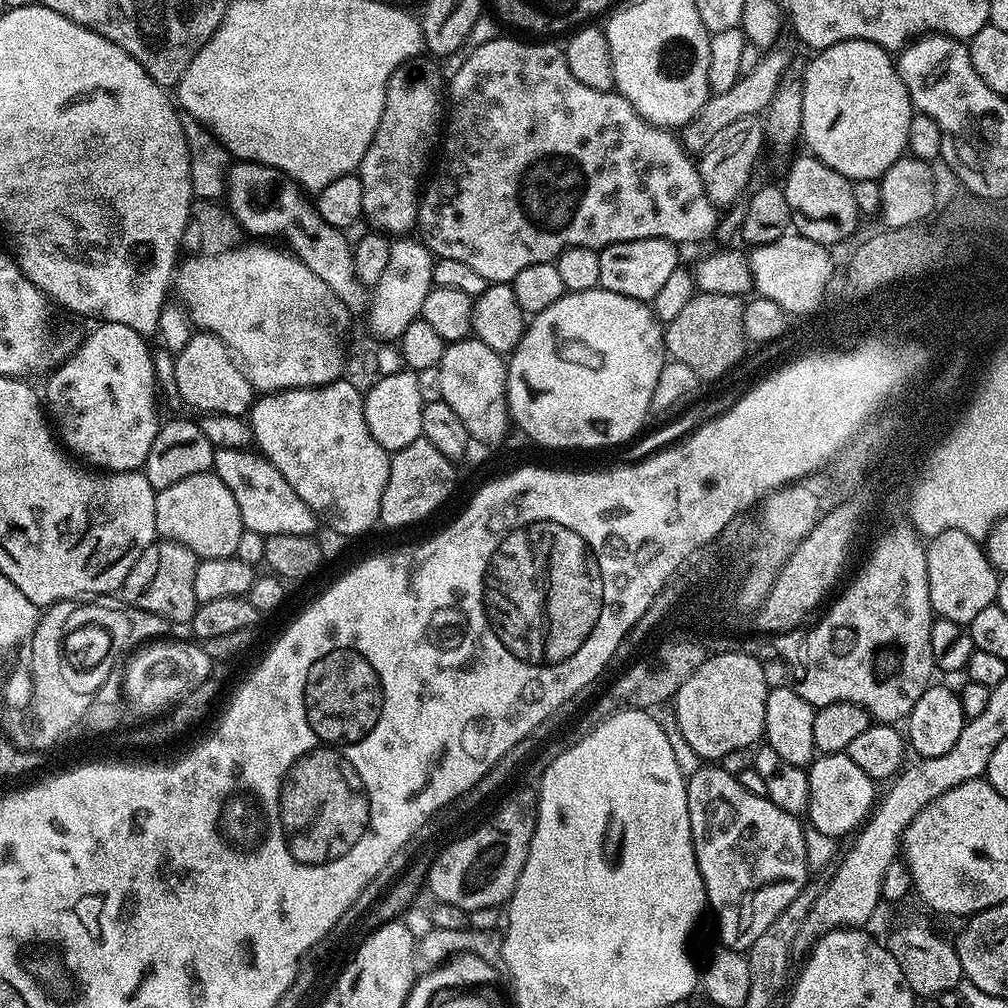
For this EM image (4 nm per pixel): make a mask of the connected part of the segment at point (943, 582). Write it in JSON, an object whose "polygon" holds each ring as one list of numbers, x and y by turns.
{"polygon":[[946,530,931,537,926,544,926,578,930,586,930,606,941,620,968,625,986,606,996,603,1000,576,988,561,981,541,962,534,962,530]]}

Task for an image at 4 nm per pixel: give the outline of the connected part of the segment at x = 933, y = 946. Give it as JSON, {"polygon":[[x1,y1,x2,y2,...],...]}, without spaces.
{"polygon":[[908,920,900,924,886,939,889,954,902,966,906,982,917,998,941,996,943,992,956,992,964,980,962,962,958,962,956,945,951,939,939,936,934,929,928,928,924,920]]}

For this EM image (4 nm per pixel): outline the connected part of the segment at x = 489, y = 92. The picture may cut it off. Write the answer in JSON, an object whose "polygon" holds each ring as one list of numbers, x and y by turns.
{"polygon":[[520,38,520,39,524,39,524,40,488,40,488,41,486,41,486,42,485,42,485,44,480,44,480,45,478,45,478,46,477,46,477,48,476,48,476,49,474,49,474,50,473,50,473,52,472,52,472,53,470,53,470,54,469,54,469,56,468,56,468,57,466,57,466,58,465,58,465,60,464,60,464,61,462,61,462,62,461,62,461,64,460,64,460,69,458,69,458,70,457,70,457,72,456,72,456,73,454,73,454,74,453,74,453,76,452,76,452,80,451,80,451,76,450,76,450,83,449,83,449,84,448,84,448,85,447,85,447,88,446,88,446,127,445,127,445,128,444,128,444,129,443,129,443,132,442,132,442,147,441,147,441,148,440,148,440,149,439,149,439,152,438,152,438,160,439,160,439,156,440,156,440,165,438,165,438,166,437,166,437,168,436,168,436,173,434,173,434,174,433,174,433,176,432,176,432,181,430,181,430,180,431,180,431,176,430,176,430,179,429,179,429,180,428,180,428,181,427,181,427,184,426,184,426,187,425,187,425,188,424,188,424,189,423,189,423,192,422,192,422,195,421,195,421,198,420,198,420,209,419,209,419,210,418,210,418,218,417,218,417,219,416,219,416,222,417,222,417,225,418,225,418,236,419,236,419,239,421,239,421,240,423,240,423,241,424,241,424,244,425,244,425,245,426,245,426,247,427,247,427,248,428,248,428,251,429,251,429,252,431,252,431,253,432,253,432,255,433,255,433,257,436,257,436,258,455,258,455,260,457,260,457,262,466,262,466,266,470,266,470,267,471,267,471,268,473,268,473,270,474,270,474,271,475,271,475,272,477,272,477,273,478,273,478,274,482,274,482,278,486,278,486,279,487,279,487,280,488,280,488,282,489,282,489,284,511,284,511,282,512,282,512,279,514,279,514,277,516,277,516,276,517,276,517,274,518,274,518,273,520,273,520,271,522,271,522,270,526,270,526,266,534,266,534,265,535,265,535,264,547,264,547,263,549,263,549,262,552,262,552,261,555,261,555,258,556,258,556,256,557,256,557,255,558,255,558,254,562,254,562,250,563,250,563,249,564,249,564,248,569,248,569,247,570,247,570,246,586,246,586,247,587,247,587,248,595,248,595,249,597,249,597,250,599,250,599,249,601,249,601,248,605,248,605,247,606,247,606,246,610,246,610,245,611,245,611,244,617,244,617,243,618,243,618,242,626,242,626,241,627,241,627,240,637,240,637,239,638,239,638,238,666,238,666,239,667,239,667,240,671,240,671,241,672,241,672,243,673,243,673,244,675,244,675,245,677,245,677,246,685,246,685,245,684,245,684,244,692,244,692,243,694,243,694,242,695,242,695,240,704,240,704,239,706,239,706,238,707,238,707,236,708,236,708,238,709,238,709,237,711,237,711,236,712,236,712,235,713,235,713,233,715,233,715,231,716,231,716,226,717,226,717,224,718,224,718,223,719,223,719,221,720,221,720,219,721,219,721,217,722,217,722,216,721,216,721,213,720,213,720,212,718,212,718,213,716,213,716,211,718,211,718,208,717,208,717,205,716,205,716,204,715,204,715,203,714,203,714,201,713,201,713,199,712,199,712,197,711,197,711,196,709,196,709,195,708,195,708,192,707,192,707,191,706,191,706,189,705,189,705,188,704,188,704,180,703,180,703,179,702,179,702,178,701,178,701,176,700,176,700,169,699,169,699,167,698,167,698,164,697,164,697,161,696,161,696,160,695,160,695,159,693,159,693,157,692,157,692,156,691,156,691,155,690,155,690,153,689,153,689,152,687,152,687,150,685,150,685,149,684,149,684,145,683,145,683,143,682,143,682,140,681,140,681,137,680,137,680,136,679,136,679,135,677,135,677,133,676,133,676,132,675,132,675,131,672,131,672,130,669,130,669,129,666,129,666,128,659,128,659,127,658,127,658,126,654,126,654,125,653,125,653,124,651,124,651,123,650,123,650,122,646,122,646,121,645,121,645,120,643,120,643,119,642,119,642,118,641,118,641,116,639,116,639,115,638,115,638,113,636,113,636,111,635,111,635,110,634,110,634,106,630,106,630,102,629,102,629,101,628,101,628,100,627,100,627,98,626,98,626,97,625,97,625,96,622,96,622,95,620,95,620,93,619,93,619,92,617,92,617,91,615,91,615,90,613,90,613,91,610,91,610,92,603,92,603,91,602,91,602,90,590,90,590,86,586,86,586,85,585,85,585,84,583,84,583,82,578,82,578,78,574,78,574,74,570,74,570,66,569,66,569,65,568,65,568,63,567,63,567,62,566,62,566,58,565,58,565,57,564,57,564,54,563,54,563,51,561,51,561,49,560,49,560,48,559,48,559,47,557,47,557,48,555,48,555,46,554,46,554,45,552,45,552,44,548,44,548,43,552,43,552,42,533,42,533,41,532,41,532,40,531,40,531,39,528,39,528,38]]}

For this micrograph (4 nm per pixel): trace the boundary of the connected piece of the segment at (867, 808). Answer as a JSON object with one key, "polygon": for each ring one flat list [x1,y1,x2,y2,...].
{"polygon":[[835,752,829,756,817,755,806,771,810,782,807,823,822,830,822,834,830,834,837,838,848,835,851,837,872,815,878,800,877,785,842,752]]}

